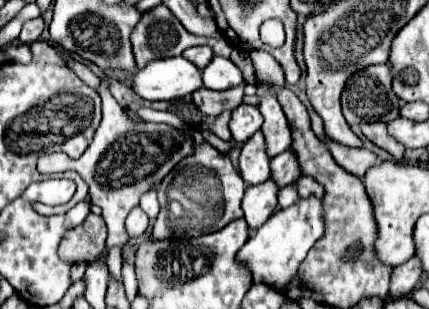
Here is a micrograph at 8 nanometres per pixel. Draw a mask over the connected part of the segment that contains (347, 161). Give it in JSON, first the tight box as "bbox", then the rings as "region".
{"bbox":[326,138,376,178],"region":[[[328,138],[326,142],[328,150],[332,152],[334,160],[344,168],[348,170],[350,174],[358,176],[358,178],[364,178],[366,170],[376,166],[376,156],[364,148],[350,148],[350,146],[340,146],[338,142],[332,142],[332,138]]]}

